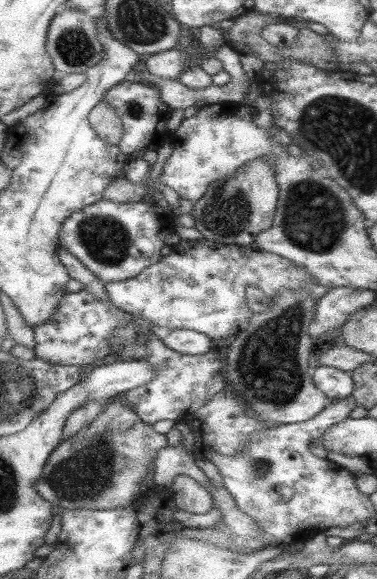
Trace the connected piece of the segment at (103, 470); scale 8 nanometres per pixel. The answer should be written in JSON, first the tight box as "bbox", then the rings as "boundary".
{"bbox":[32,398,167,509],"boundary":[[[120,398],[104,403],[105,409],[100,412],[77,435],[66,437],[50,452],[40,475],[33,481],[32,489],[52,506],[62,509],[116,509],[128,507],[140,497],[138,490],[142,477],[149,467],[150,460],[160,447],[167,446],[165,435],[158,435],[150,425],[140,421],[136,414],[124,406]]]}

